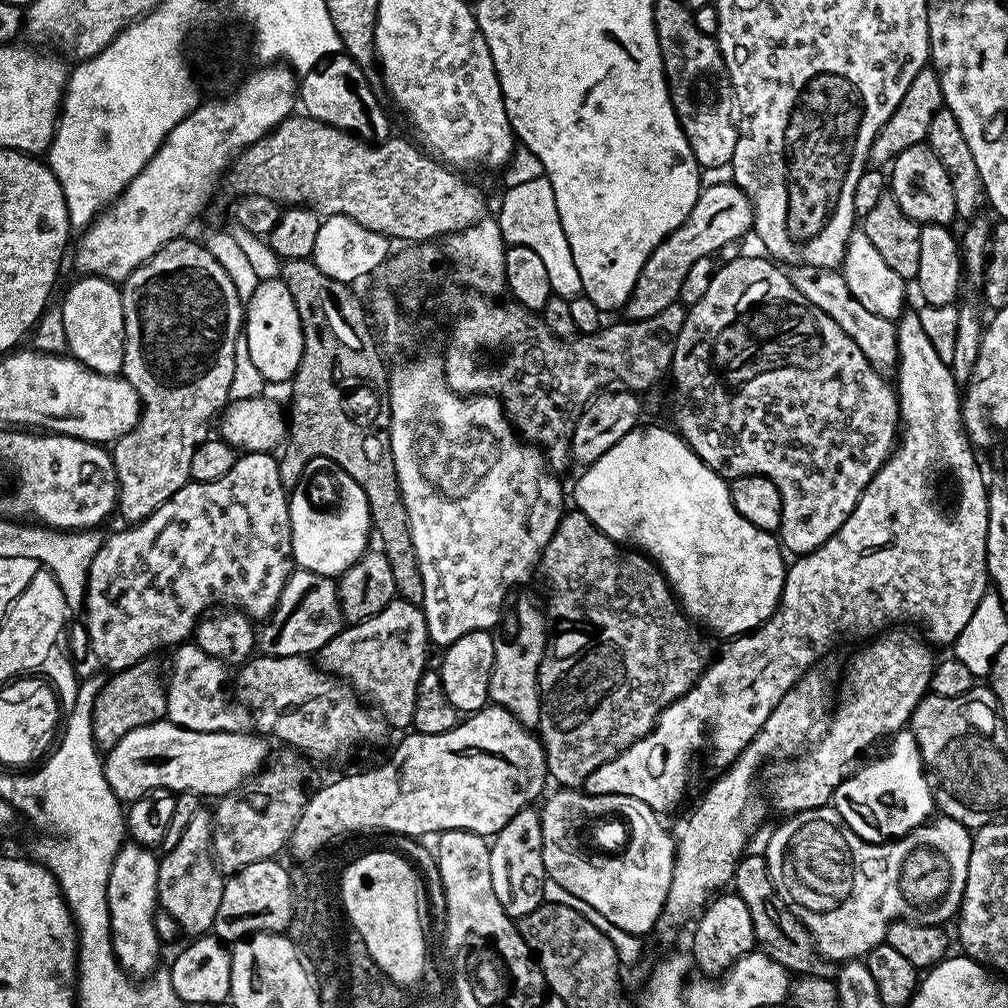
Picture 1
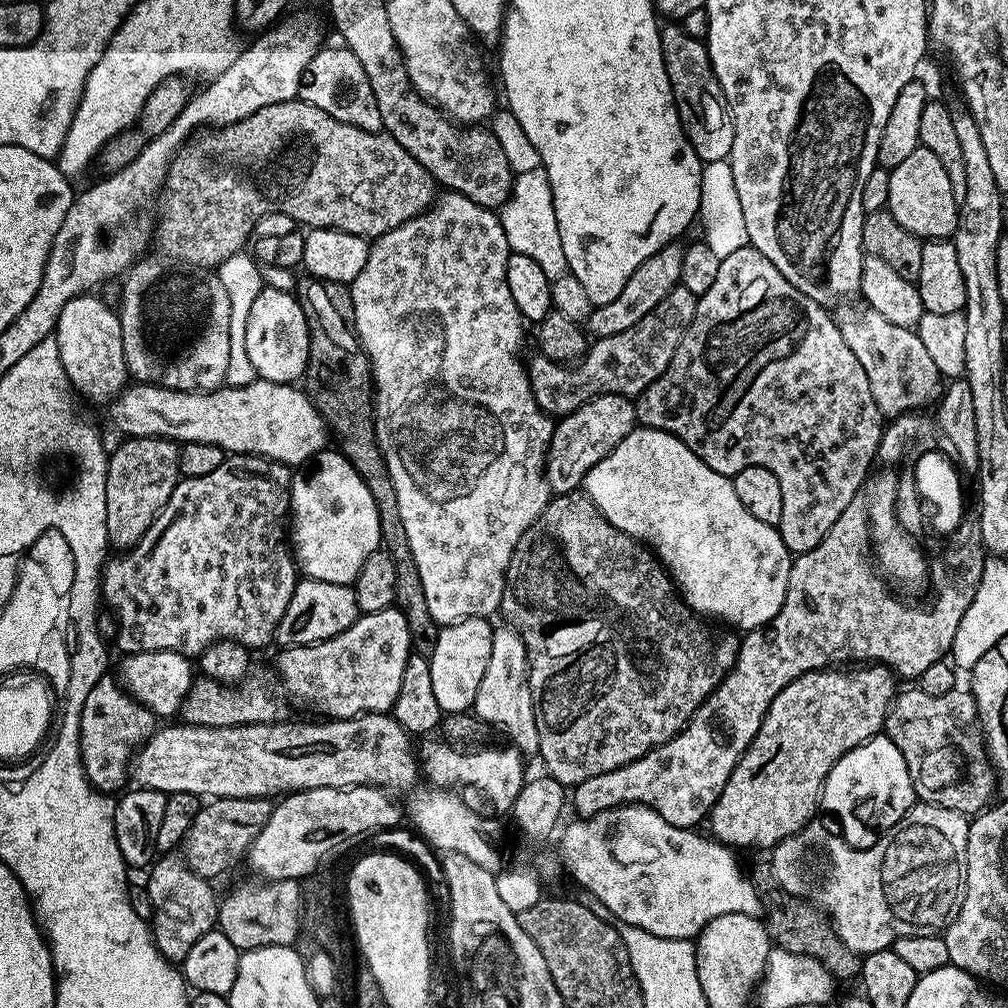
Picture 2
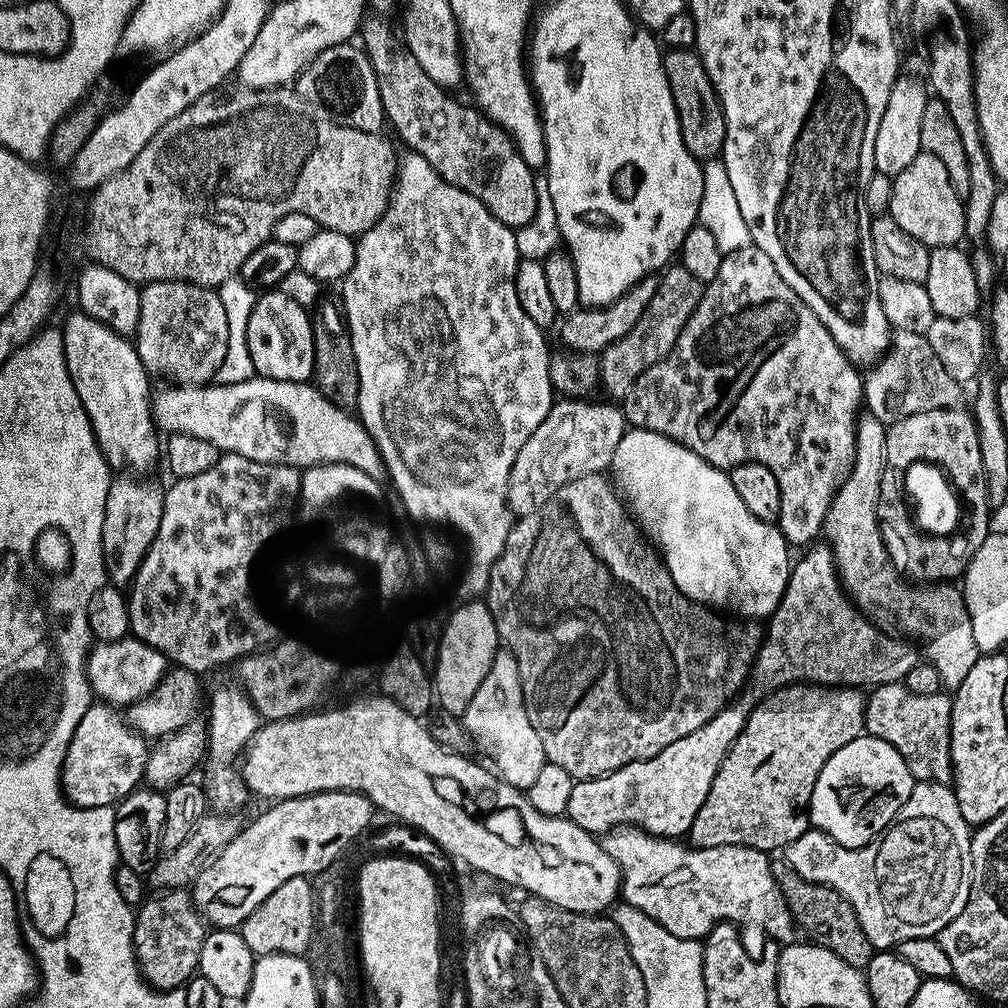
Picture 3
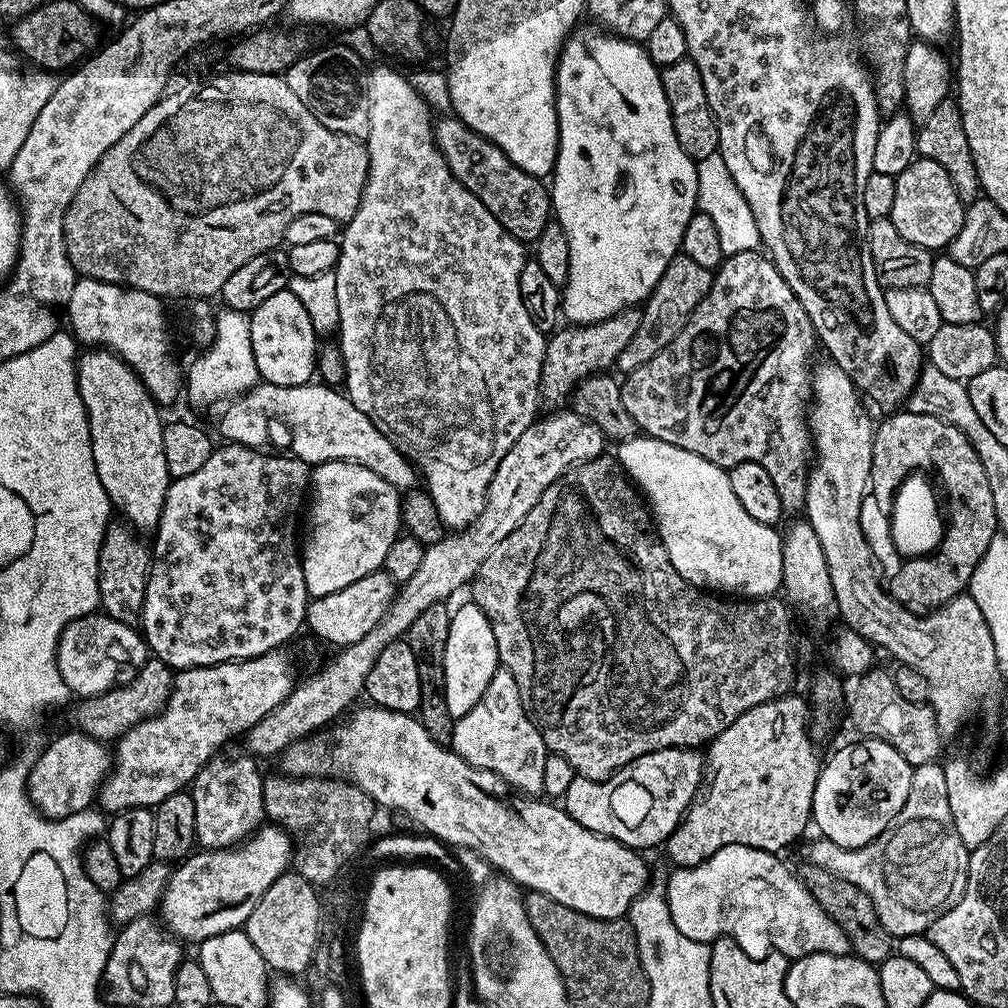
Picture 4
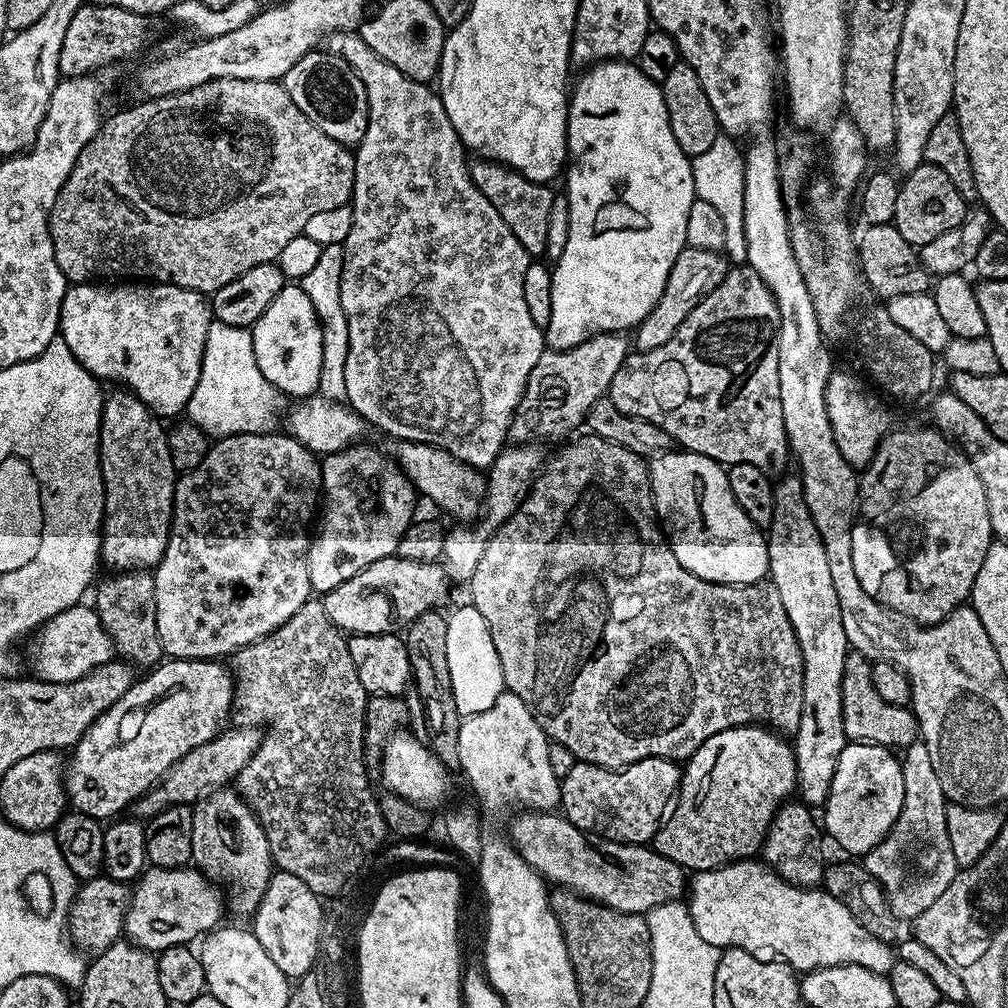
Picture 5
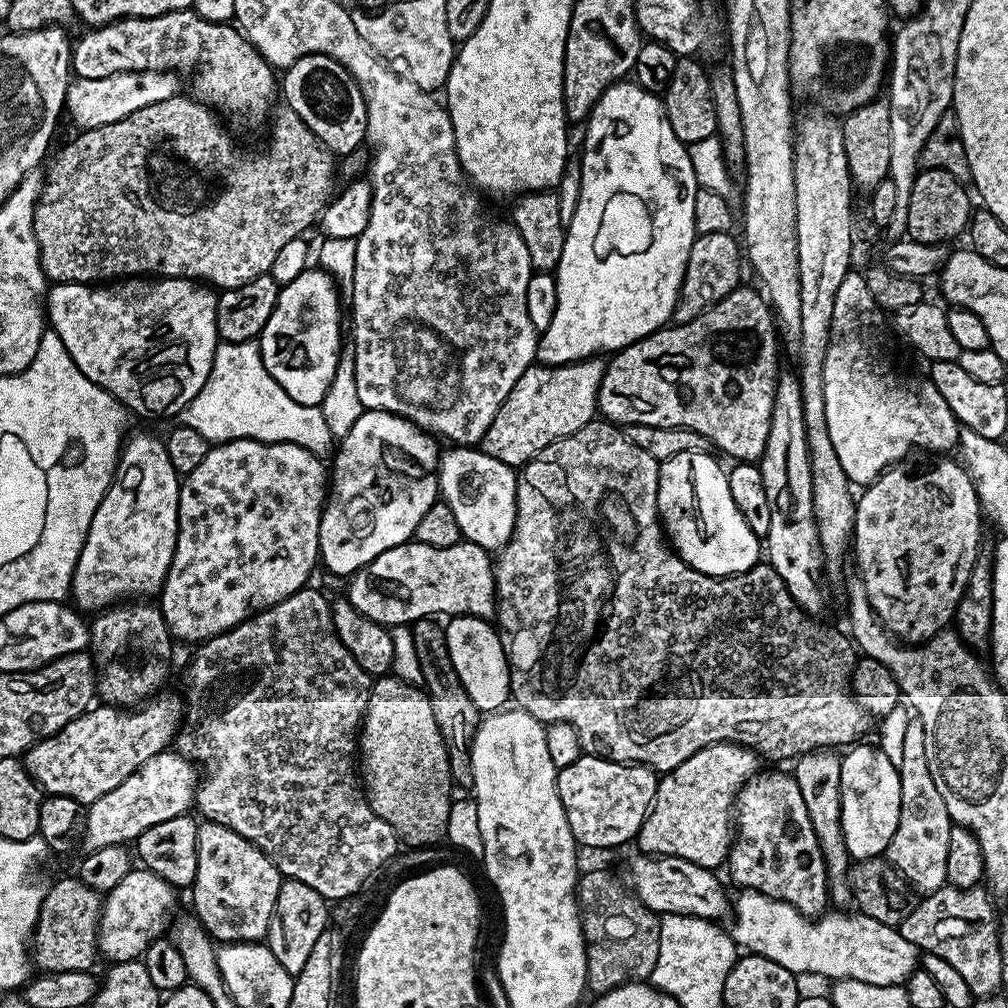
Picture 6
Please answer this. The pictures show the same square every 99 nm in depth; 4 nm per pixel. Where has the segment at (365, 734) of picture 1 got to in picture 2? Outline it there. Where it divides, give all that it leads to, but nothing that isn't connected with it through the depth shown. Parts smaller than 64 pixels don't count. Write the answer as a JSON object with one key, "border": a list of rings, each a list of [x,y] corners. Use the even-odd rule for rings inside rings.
{"border":[[[264,668],[249,671],[248,677],[239,686],[231,684],[219,684],[203,674],[197,675],[192,682],[192,688],[188,692],[188,697],[184,700],[184,705],[179,710],[183,723],[201,724],[204,728],[233,728],[239,724],[275,724],[289,719],[288,704],[289,697],[286,695],[275,671]]]}

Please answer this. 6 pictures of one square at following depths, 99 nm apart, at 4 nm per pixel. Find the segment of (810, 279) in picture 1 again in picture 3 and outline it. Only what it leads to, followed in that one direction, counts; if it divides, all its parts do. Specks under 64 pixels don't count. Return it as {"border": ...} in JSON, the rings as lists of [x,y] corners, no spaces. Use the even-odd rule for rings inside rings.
{"border":[[[896,332],[887,352],[867,369],[864,376],[864,404],[867,415],[878,418],[878,422],[886,426],[915,412],[957,407],[961,403],[960,392],[962,392],[962,386],[957,380],[950,378],[950,374],[946,374],[942,362],[938,362],[938,354],[934,354],[930,346],[927,335],[919,336],[913,332]]]}

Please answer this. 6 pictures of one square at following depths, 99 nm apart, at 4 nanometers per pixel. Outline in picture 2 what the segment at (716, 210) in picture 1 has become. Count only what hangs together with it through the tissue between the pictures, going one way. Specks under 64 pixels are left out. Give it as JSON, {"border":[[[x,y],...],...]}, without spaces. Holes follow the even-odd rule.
{"border":[[[673,242],[662,250],[650,254],[650,258],[646,258],[646,262],[642,262],[642,266],[638,266],[638,270],[630,274],[630,282],[622,286],[622,294],[618,294],[614,302],[593,307],[590,318],[586,322],[587,331],[593,337],[599,338],[618,334],[622,330],[630,330],[630,326],[642,322],[642,318],[646,318],[646,314],[650,314],[650,310],[654,310],[654,306],[658,306],[658,302],[662,302],[662,298],[666,298],[666,294],[670,294],[670,290],[674,290],[680,284],[684,249],[683,243]]]}

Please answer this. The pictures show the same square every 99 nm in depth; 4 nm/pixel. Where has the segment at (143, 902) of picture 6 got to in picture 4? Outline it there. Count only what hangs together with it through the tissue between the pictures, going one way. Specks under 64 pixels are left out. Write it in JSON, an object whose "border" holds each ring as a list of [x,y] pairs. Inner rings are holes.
{"border":[[[261,826],[247,840],[231,848],[193,851],[172,868],[172,877],[168,880],[158,905],[159,919],[171,935],[184,942],[187,940],[199,942],[206,938],[214,938],[214,934],[239,929],[250,918],[254,906],[258,906],[262,894],[270,890],[272,883],[283,872],[289,871],[293,860],[293,837],[289,836],[284,829],[275,826]]]}

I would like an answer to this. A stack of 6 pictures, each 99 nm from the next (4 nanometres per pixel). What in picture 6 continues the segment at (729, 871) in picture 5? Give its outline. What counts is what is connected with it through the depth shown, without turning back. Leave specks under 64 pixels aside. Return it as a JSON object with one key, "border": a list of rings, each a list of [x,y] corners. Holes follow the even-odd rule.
{"border":[[[744,890],[734,900],[734,916],[736,921],[730,927],[730,935],[741,949],[749,953],[770,958],[770,962],[778,962],[778,966],[786,966],[786,970],[808,976],[825,976],[828,982],[837,980],[857,980],[870,982],[870,986],[907,985],[910,974],[921,967],[922,953],[914,946],[914,942],[902,938],[899,927],[878,922],[878,918],[870,918],[863,914],[847,916],[844,910],[829,910],[822,916],[804,916],[794,906],[781,900],[770,898],[761,892]]]}

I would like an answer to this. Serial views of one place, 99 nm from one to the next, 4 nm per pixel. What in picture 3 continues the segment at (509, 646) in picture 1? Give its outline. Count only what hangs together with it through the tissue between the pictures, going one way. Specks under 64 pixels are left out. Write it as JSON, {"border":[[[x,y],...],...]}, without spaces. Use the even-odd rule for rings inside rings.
{"border":[[[497,650],[490,662],[490,670],[486,670],[486,678],[482,678],[482,686],[470,698],[470,706],[462,714],[464,731],[492,759],[491,767],[498,773],[504,783],[527,790],[541,773],[545,763],[542,750],[542,738],[538,738],[538,730],[530,722],[530,714],[526,714],[526,702],[522,694],[522,677],[518,675],[518,662],[514,654],[507,650]]]}

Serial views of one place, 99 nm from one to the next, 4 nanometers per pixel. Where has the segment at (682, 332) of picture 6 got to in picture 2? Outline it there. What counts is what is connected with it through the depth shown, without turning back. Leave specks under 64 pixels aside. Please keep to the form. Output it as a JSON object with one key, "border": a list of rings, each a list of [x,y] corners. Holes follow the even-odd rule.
{"border":[[[751,246],[742,250],[734,250],[734,254],[730,254],[725,260],[720,261],[718,275],[714,278],[714,286],[710,286],[710,290],[706,290],[706,294],[698,297],[694,318],[690,322],[690,326],[686,326],[686,334],[682,334],[682,342],[678,342],[678,350],[674,350],[674,358],[670,358],[670,366],[666,366],[666,370],[662,370],[662,374],[658,378],[654,378],[654,382],[650,382],[650,386],[646,386],[646,390],[642,390],[640,396],[635,397],[634,403],[636,419],[643,427],[657,428],[663,432],[670,433],[674,438],[678,438],[695,456],[702,458],[702,462],[706,462],[706,466],[710,466],[710,470],[714,470],[718,474],[731,478],[737,476],[742,470],[746,470],[746,466],[766,466],[766,470],[770,470],[770,474],[774,474],[774,478],[778,478],[778,486],[782,486],[782,518],[778,527],[782,542],[788,548],[788,551],[793,554],[814,550],[814,546],[818,546],[818,542],[822,542],[826,530],[830,530],[830,526],[834,526],[834,522],[838,522],[838,514],[842,514],[842,510],[846,510],[846,506],[850,506],[850,502],[861,495],[862,489],[869,479],[868,467],[871,466],[872,459],[874,461],[877,459],[880,450],[880,439],[884,437],[886,427],[886,417],[878,410],[878,406],[874,402],[874,394],[870,394],[870,378],[866,378],[866,370],[862,370],[861,364],[858,363],[858,358],[854,358],[854,350],[850,350],[850,346],[846,346],[846,338],[842,338],[833,313],[825,305],[814,302],[809,296],[802,294],[802,290],[795,288],[780,273],[778,266],[774,266],[774,262],[770,262],[770,258],[766,258],[758,249]]]}

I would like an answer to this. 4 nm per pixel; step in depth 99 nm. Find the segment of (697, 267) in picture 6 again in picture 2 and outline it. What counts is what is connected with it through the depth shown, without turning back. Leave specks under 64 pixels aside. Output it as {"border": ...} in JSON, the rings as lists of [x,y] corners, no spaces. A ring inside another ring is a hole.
{"border":[[[683,286],[670,290],[670,294],[666,294],[666,298],[662,298],[662,302],[642,318],[642,322],[630,326],[630,330],[593,339],[587,354],[579,357],[577,368],[568,368],[572,366],[539,354],[533,355],[533,360],[529,359],[526,367],[538,406],[549,416],[561,418],[596,396],[640,396],[642,390],[646,390],[646,386],[650,386],[650,382],[670,366],[670,358],[674,358],[678,342],[682,342],[682,334],[686,334],[686,326],[690,326],[694,318],[697,299]]]}

